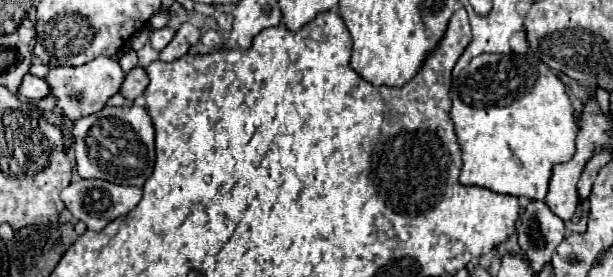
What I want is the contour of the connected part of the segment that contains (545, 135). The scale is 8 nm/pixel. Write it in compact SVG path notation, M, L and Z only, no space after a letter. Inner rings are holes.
M478 54L458 74L458 78L452 80L450 100L450 116L454 116L454 132L462 150L462 170L458 182L484 186L498 194L544 200L552 166L568 162L576 150L574 140L578 128L574 108L558 76L530 54Z

